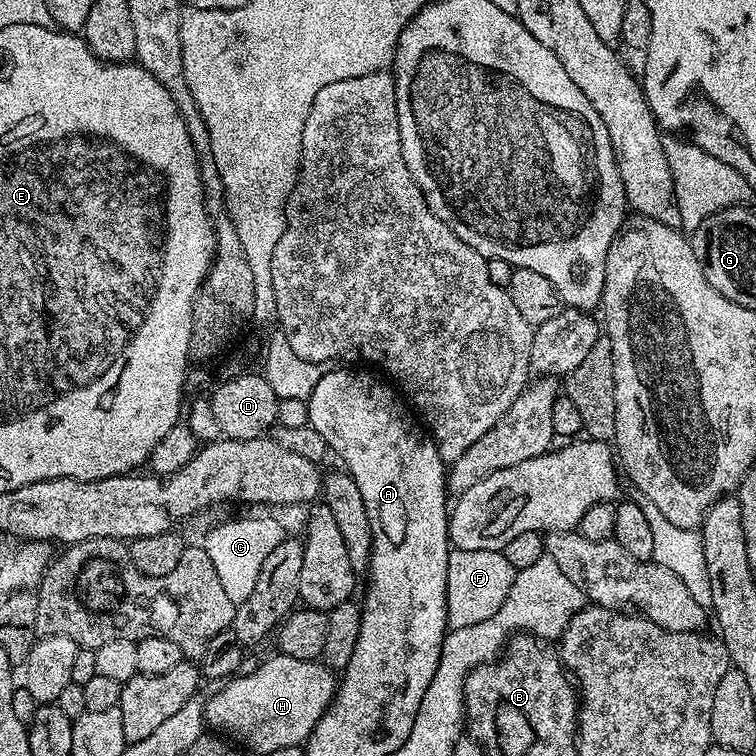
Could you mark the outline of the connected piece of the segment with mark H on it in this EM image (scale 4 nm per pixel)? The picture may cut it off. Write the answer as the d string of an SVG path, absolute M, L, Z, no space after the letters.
M283 654L275 655L265 664L258 665L253 672L245 671L229 679L223 686L217 687L220 689L213 694L212 700L203 701L204 718L209 725L217 724L218 727L225 728L229 732L227 735L233 741L241 740L250 751L260 754L266 754L270 750L282 750L282 746L303 745L314 730L314 726L322 718L322 714L332 704L338 683L333 669L323 663L290 658Z

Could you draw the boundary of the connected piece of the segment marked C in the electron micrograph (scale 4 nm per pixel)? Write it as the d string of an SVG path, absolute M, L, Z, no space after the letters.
M248 516L245 520L228 520L208 532L208 537L202 540L206 554L210 554L210 562L214 562L214 570L218 574L222 587L230 597L230 602L236 605L246 602L258 583L258 573L262 571L262 562L278 542L286 539L284 528L272 516Z

